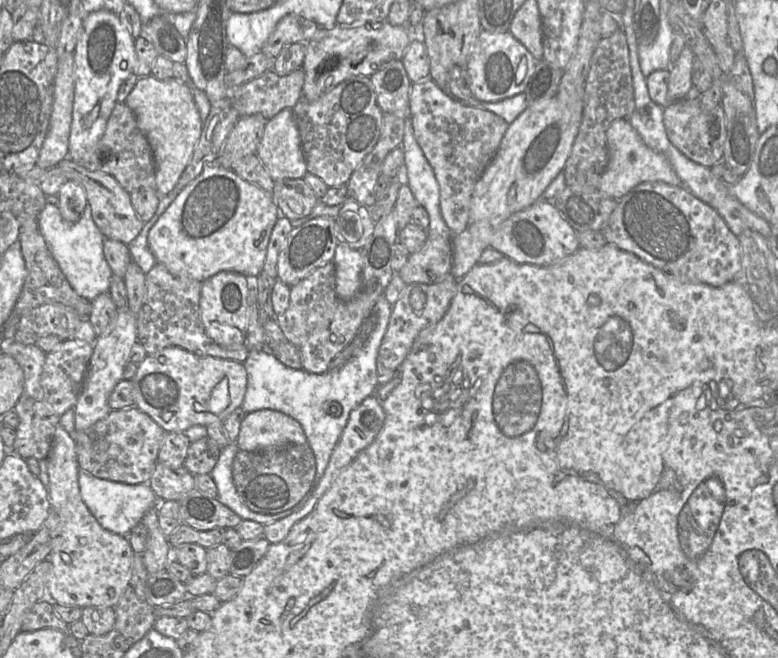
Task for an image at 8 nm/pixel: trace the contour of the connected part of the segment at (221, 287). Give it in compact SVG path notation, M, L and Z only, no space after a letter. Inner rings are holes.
M222 271L201 283L200 314L207 335L221 347L245 345L248 333L248 285L246 277Z

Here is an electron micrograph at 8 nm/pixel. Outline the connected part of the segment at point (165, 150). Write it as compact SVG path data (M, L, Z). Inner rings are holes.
M153 75L139 77L134 88L124 102L133 112L137 127L147 139L155 161L155 182L159 195L167 195L178 183L188 165L194 148L200 138L202 121L193 100L192 93L186 83L176 79L159 80Z

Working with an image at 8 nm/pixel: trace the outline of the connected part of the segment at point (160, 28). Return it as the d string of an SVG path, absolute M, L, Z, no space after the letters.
M156 16L148 22L142 23L140 37L149 41L159 55L172 62L185 63L187 57L186 40L166 19Z

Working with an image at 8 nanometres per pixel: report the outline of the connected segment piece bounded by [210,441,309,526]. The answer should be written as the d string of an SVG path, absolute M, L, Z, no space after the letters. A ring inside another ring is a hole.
M236 441L231 442L221 449L218 462L210 473L218 490L217 499L221 503L230 508L243 520L258 522L263 526L284 519L305 505L309 497L304 497L294 507L278 514L260 514L250 510L241 500L233 482L232 461L238 451L239 448L237 447Z

